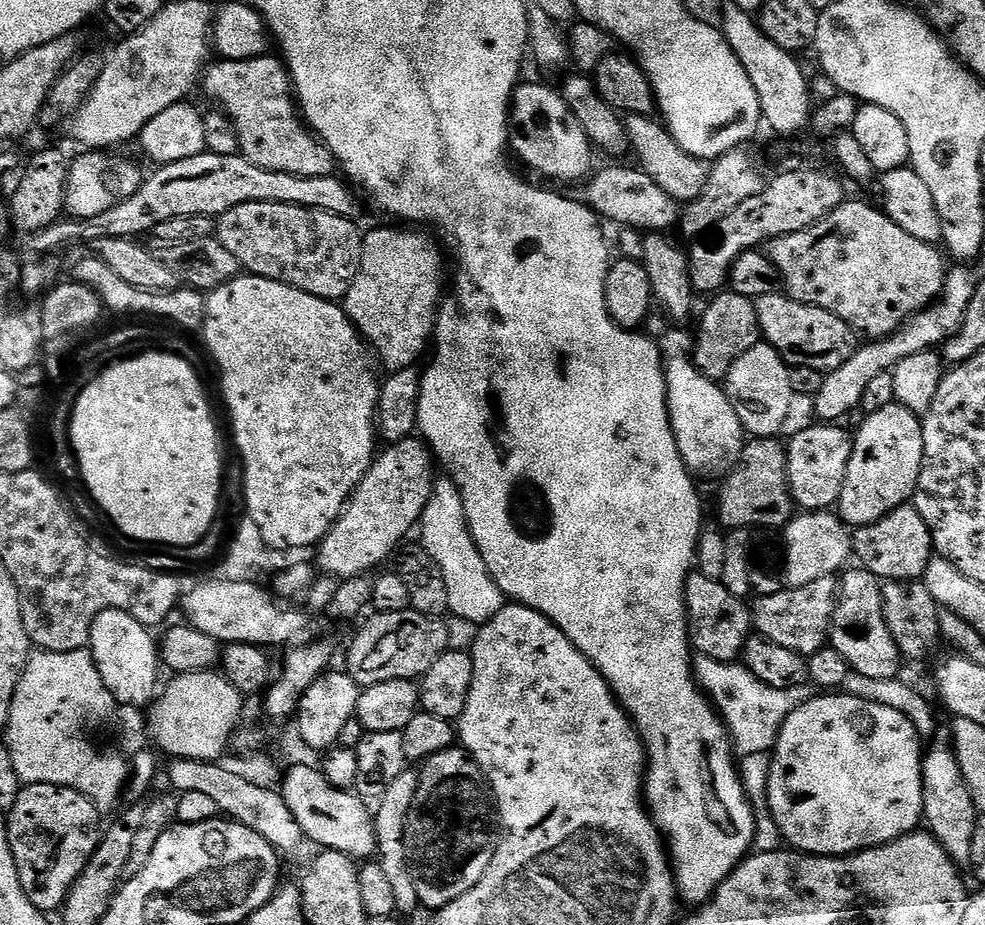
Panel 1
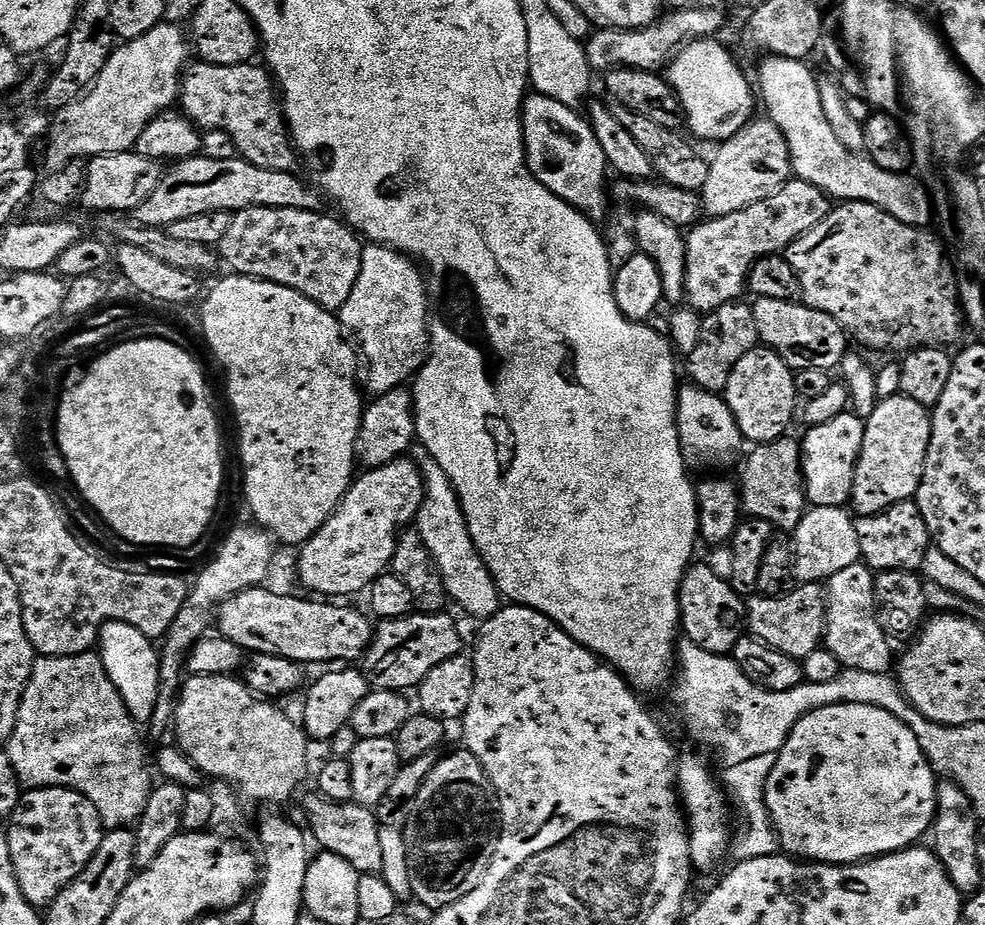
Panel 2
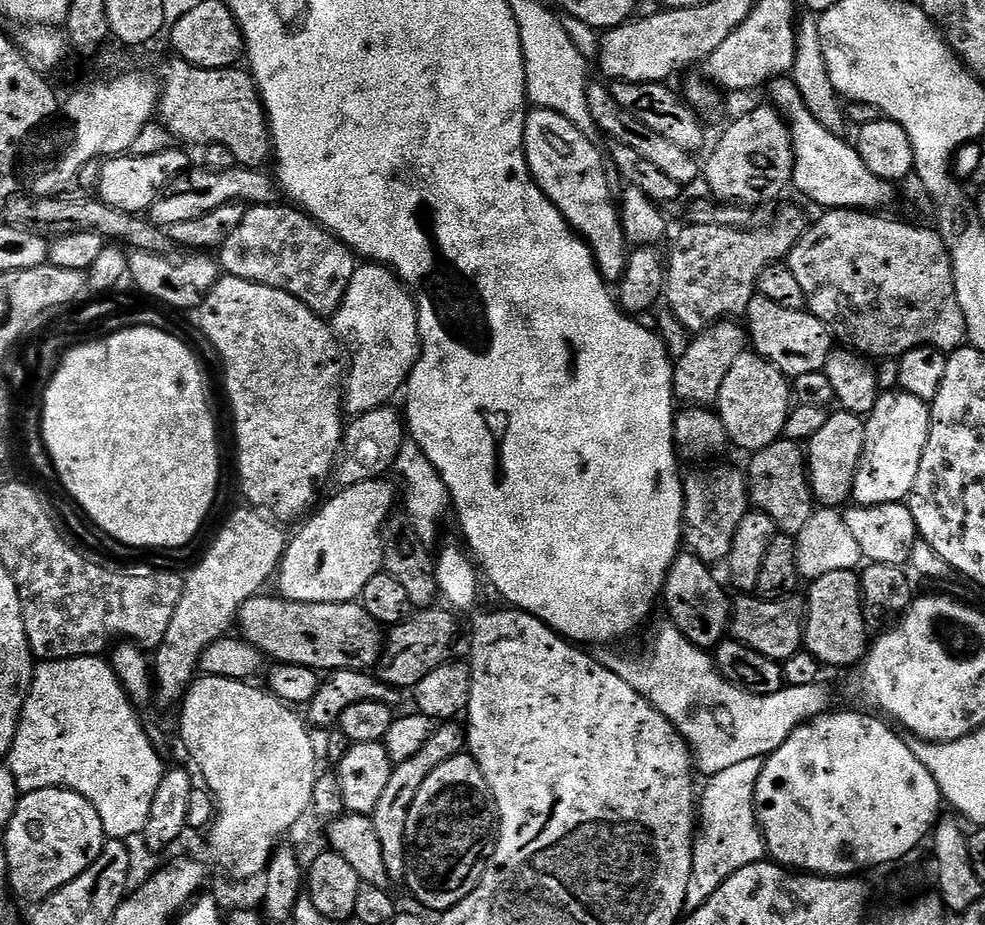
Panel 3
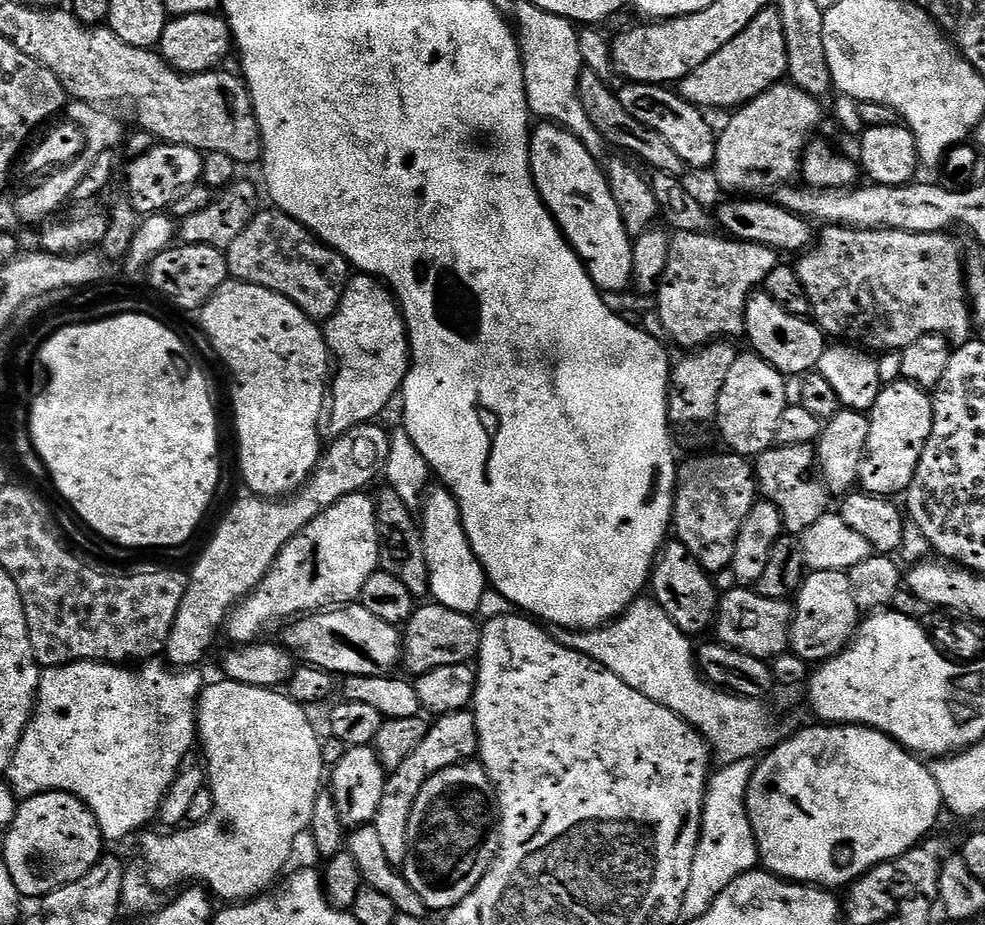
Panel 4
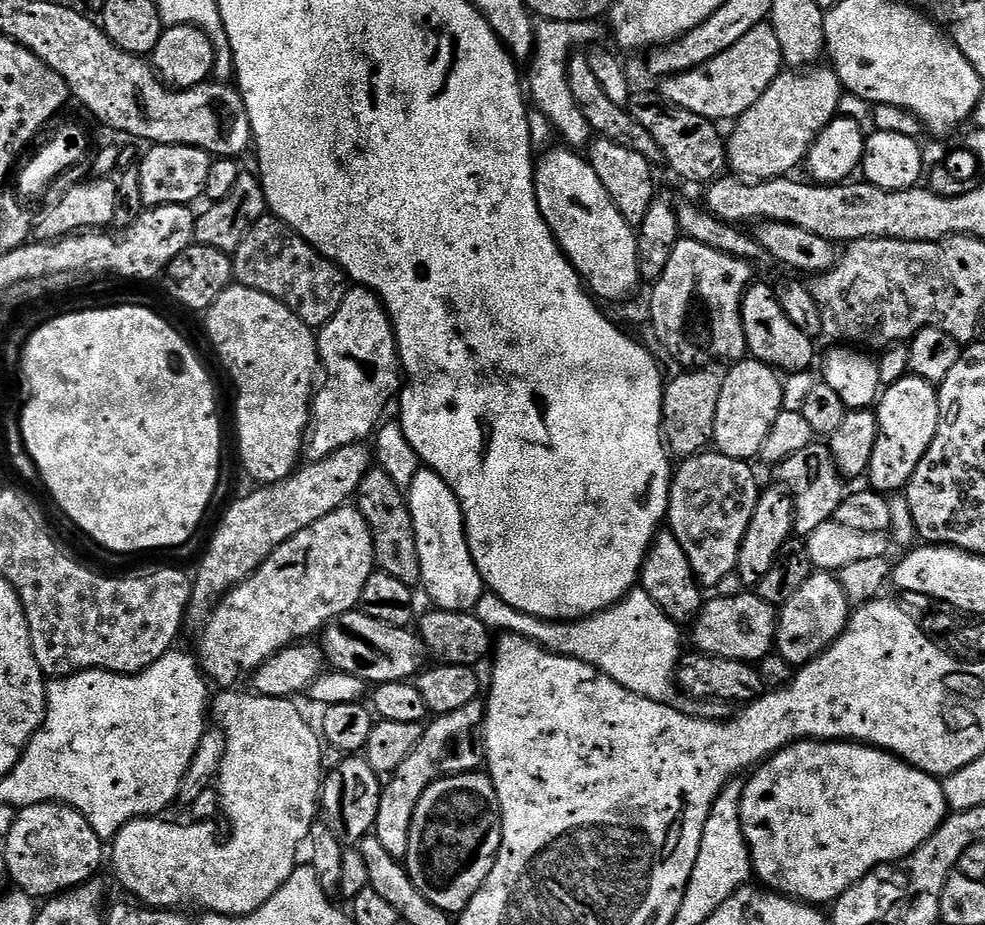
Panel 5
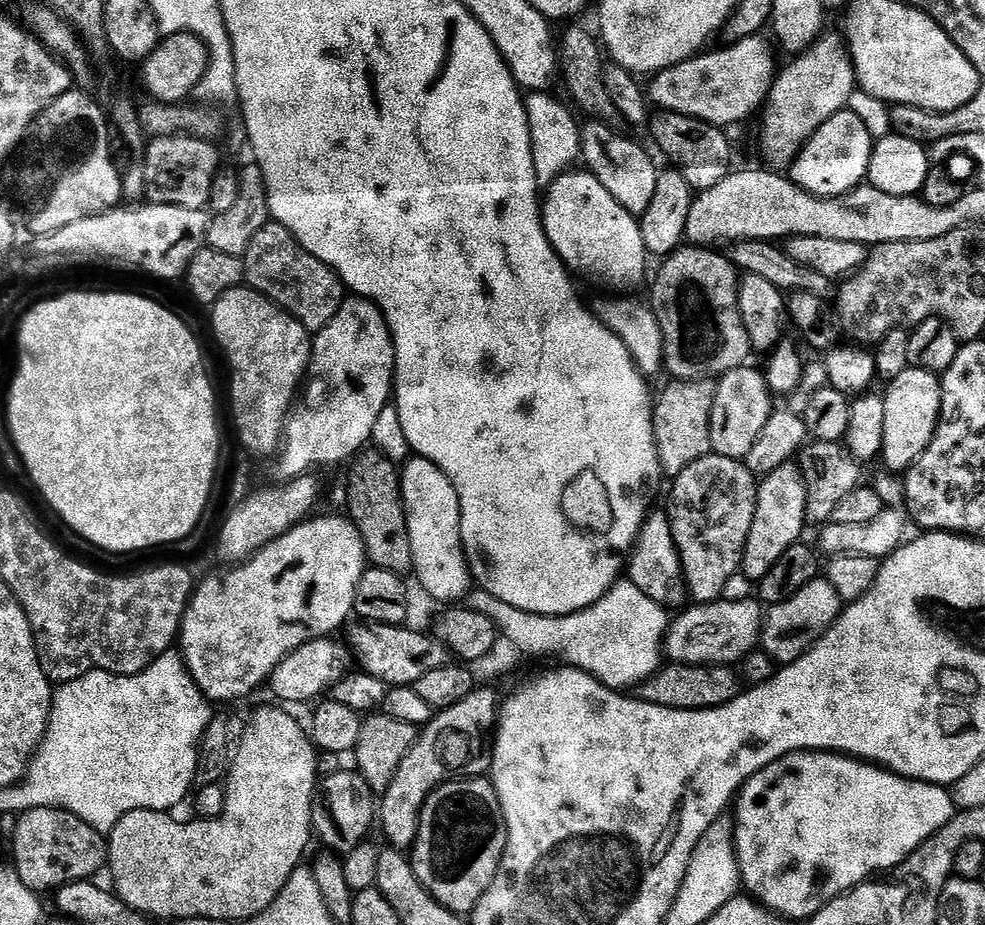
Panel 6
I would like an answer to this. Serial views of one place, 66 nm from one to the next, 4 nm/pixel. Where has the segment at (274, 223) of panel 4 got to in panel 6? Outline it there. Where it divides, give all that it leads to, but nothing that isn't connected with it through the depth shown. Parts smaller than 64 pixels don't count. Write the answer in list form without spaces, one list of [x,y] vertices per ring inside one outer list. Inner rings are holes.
[[[270,222],[254,234],[250,246],[242,257],[244,261],[244,284],[289,312],[303,328],[315,334],[338,314],[346,299],[344,283],[333,268],[326,266],[310,250],[303,248],[286,230],[286,226]]]

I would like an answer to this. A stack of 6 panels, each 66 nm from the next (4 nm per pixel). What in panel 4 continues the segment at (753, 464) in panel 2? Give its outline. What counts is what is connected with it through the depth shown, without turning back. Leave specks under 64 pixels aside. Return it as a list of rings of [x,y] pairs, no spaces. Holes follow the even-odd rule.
[[[791,444],[767,448],[755,457],[754,469],[759,495],[778,506],[787,535],[803,537],[804,532],[818,522],[818,518],[829,515],[830,493],[820,475],[820,462],[816,459],[813,445]]]

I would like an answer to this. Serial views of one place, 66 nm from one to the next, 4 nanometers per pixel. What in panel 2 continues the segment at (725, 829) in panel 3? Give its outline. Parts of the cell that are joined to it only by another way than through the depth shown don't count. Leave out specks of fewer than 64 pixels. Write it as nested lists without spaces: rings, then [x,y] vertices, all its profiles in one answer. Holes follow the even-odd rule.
[[[757,754],[754,758],[747,759],[746,762],[738,762],[738,766],[730,766],[729,768],[724,768],[722,772],[722,787],[730,801],[731,807],[736,808],[740,811],[740,828],[738,824],[738,831],[735,833],[734,839],[730,845],[730,856],[733,856],[733,861],[739,862],[741,860],[753,860],[754,858],[766,858],[767,856],[777,855],[778,849],[780,848],[780,839],[776,836],[776,827],[772,825],[772,819],[768,813],[768,807],[766,806],[766,782],[770,778],[770,770],[774,770],[774,762],[776,761],[776,754]]]

